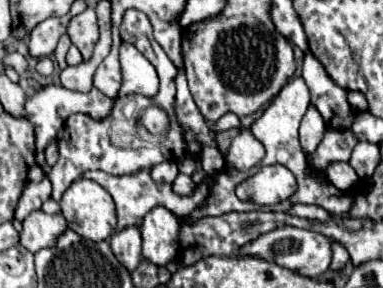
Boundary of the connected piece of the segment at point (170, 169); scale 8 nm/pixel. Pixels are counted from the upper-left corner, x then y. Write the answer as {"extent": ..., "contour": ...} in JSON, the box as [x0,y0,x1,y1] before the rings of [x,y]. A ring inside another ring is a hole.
{"extent":[151,161,179,183],"contour":[[[165,161],[163,165],[155,165],[151,169],[151,177],[155,177],[155,181],[159,183],[173,183],[179,175],[179,169],[177,169],[177,163],[173,161]]]}

